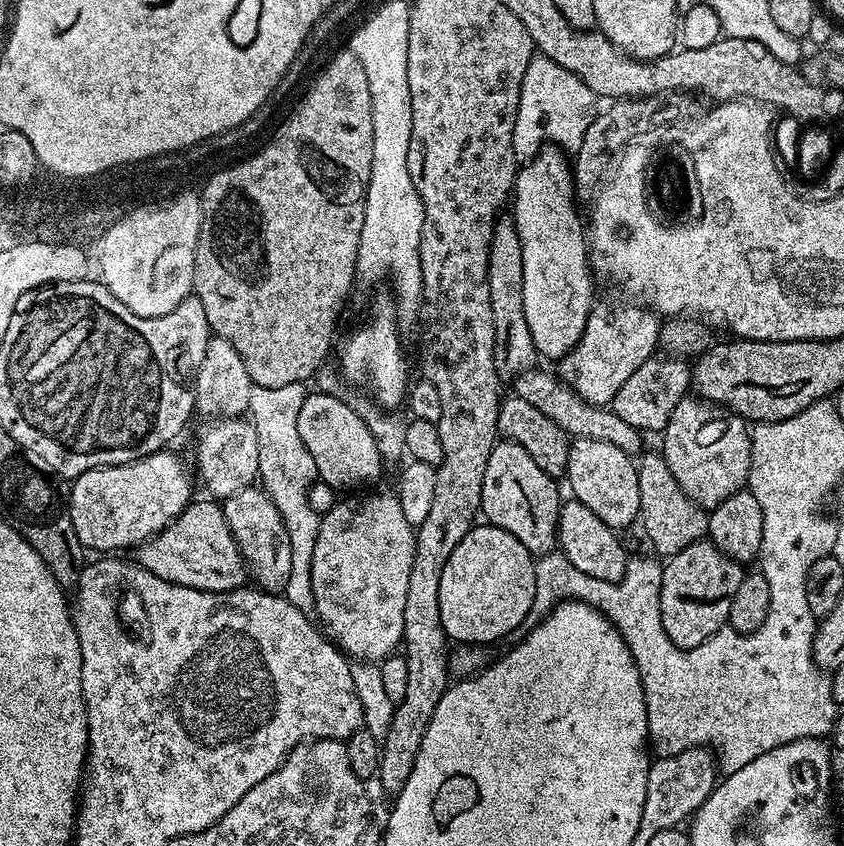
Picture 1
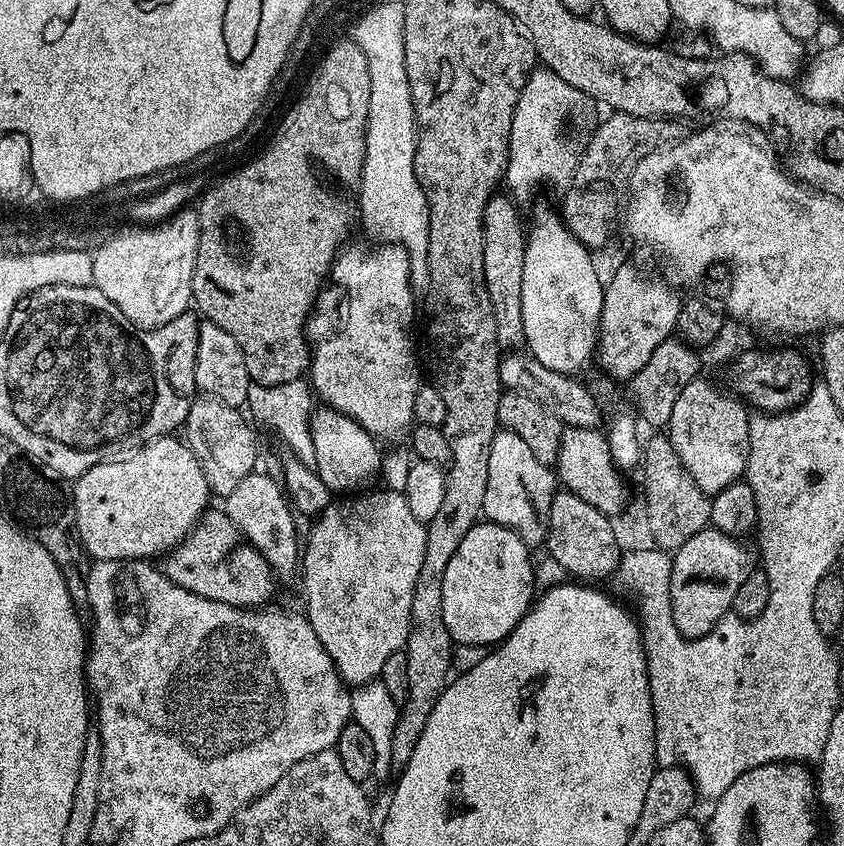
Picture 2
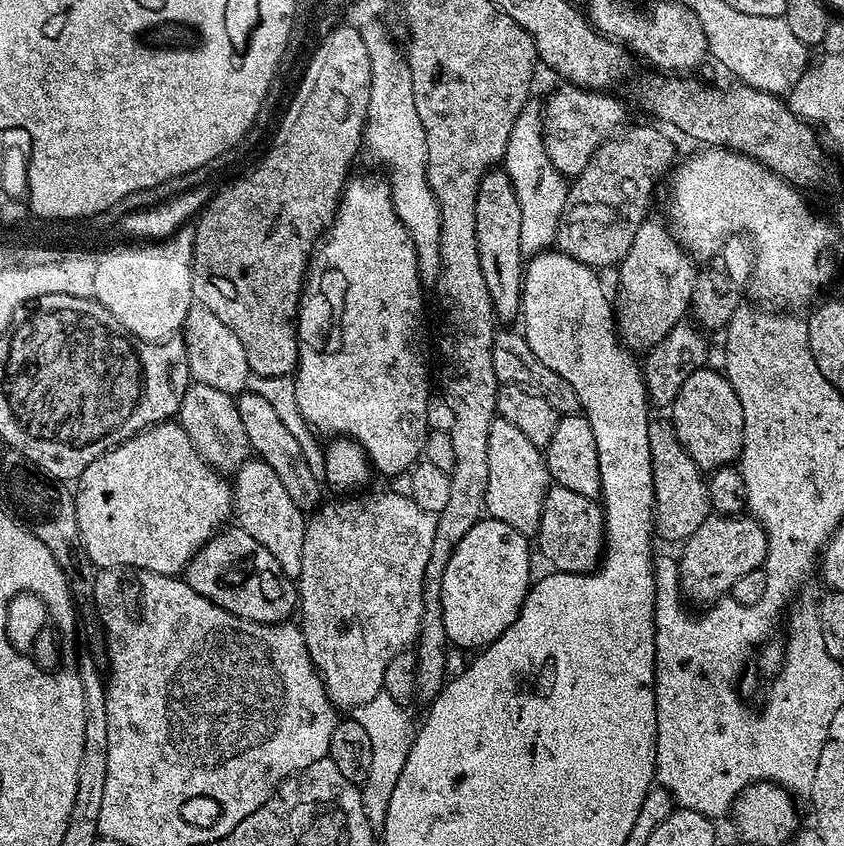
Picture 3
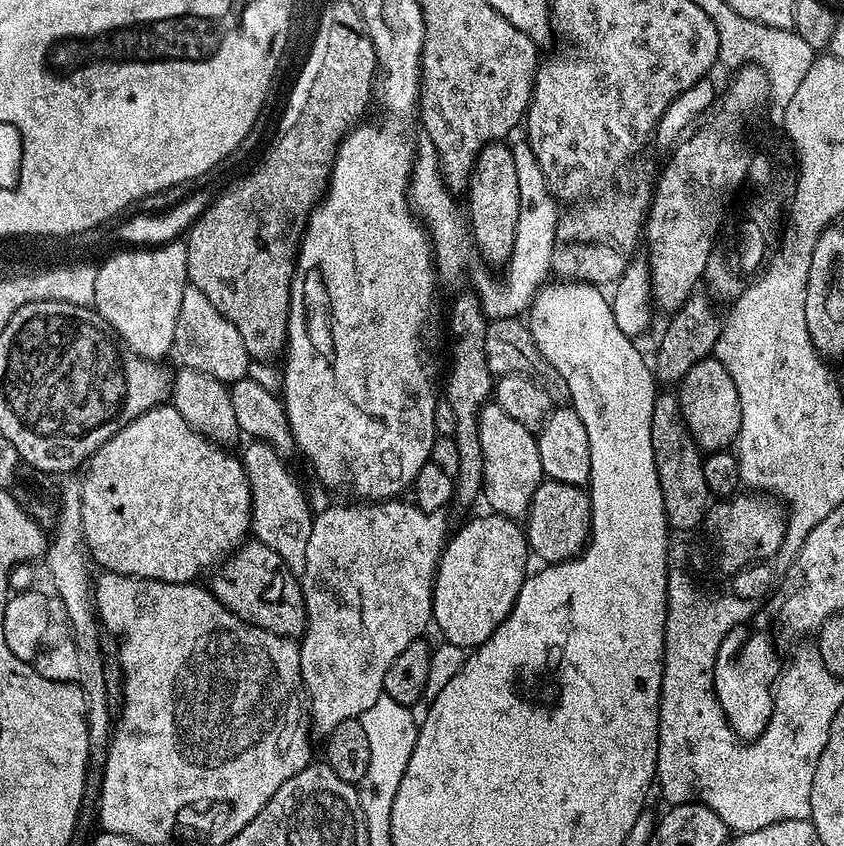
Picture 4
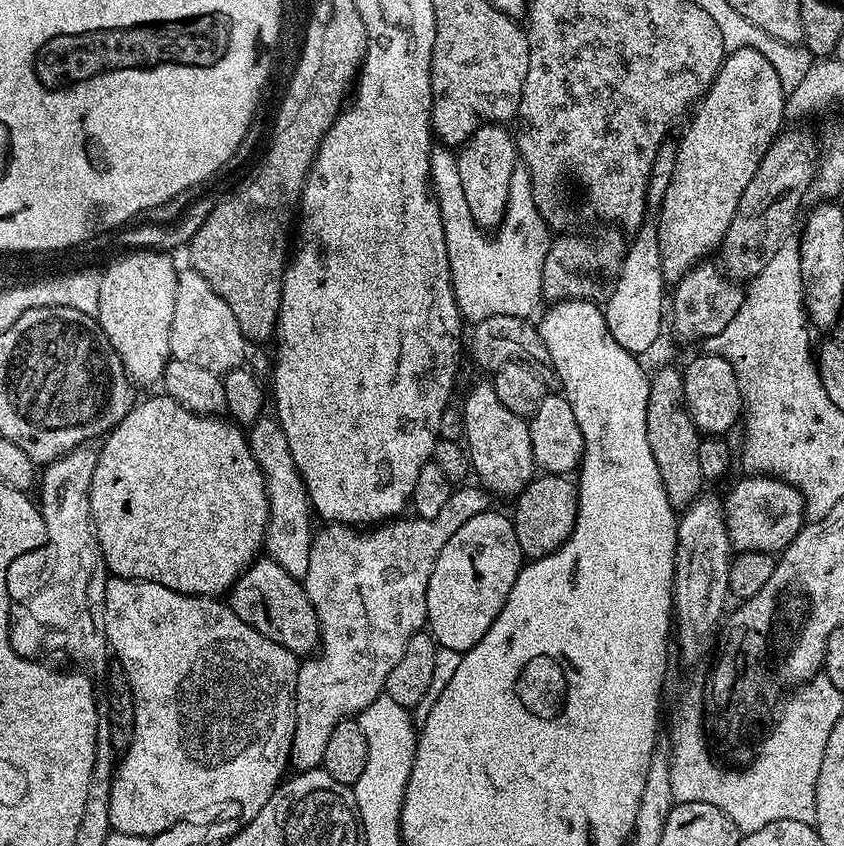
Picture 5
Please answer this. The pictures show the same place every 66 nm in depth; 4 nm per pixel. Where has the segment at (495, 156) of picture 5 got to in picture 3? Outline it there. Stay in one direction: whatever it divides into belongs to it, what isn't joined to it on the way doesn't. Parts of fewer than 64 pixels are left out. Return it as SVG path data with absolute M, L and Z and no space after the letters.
M497 166L488 172L478 186L478 198L474 202L474 234L478 242L478 262L482 262L482 279L490 290L490 302L496 311L497 321L512 320L521 315L524 302L524 269L526 257L522 250L522 206L517 185Z

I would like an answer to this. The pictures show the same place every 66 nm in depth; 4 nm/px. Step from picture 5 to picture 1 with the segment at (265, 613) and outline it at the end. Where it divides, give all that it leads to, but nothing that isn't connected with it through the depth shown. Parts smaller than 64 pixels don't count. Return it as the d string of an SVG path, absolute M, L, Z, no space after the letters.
M193 499L182 514L158 534L145 540L134 552L135 563L166 582L207 592L232 592L245 587L248 566L226 522L223 507L215 499Z

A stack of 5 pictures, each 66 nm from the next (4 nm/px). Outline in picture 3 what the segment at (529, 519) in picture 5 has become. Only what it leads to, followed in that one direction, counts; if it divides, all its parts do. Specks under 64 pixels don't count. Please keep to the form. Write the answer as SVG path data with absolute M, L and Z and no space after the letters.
M552 484L549 487L548 493L546 494L546 498L542 502L542 518L538 522L538 530L536 531L536 535L534 537L535 547L538 549L540 547L540 552L544 555L544 560L551 566L555 571L558 572L590 572L593 571L601 563L603 554L604 554L604 510L603 507L596 500L591 500L590 498L586 498L582 494L574 494L574 490L566 490L566 486L558 486L557 484Z

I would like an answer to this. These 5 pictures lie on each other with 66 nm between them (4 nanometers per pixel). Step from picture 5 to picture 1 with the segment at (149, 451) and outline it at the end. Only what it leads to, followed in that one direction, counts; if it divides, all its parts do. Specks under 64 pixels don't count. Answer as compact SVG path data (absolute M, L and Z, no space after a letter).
M172 450L155 452L129 464L111 464L86 470L86 474L75 477L71 484L72 493L67 493L66 499L70 522L74 522L74 534L78 534L78 542L85 549L92 551L93 548L96 554L120 554L123 548L135 549L176 520L194 496L192 480L183 462Z

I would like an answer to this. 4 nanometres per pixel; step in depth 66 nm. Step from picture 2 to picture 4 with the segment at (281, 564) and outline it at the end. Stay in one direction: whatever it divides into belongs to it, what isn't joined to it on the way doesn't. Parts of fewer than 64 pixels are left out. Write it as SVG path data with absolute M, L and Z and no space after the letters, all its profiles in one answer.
M253 439L242 451L244 469L250 482L252 495L251 535L261 544L270 546L282 562L286 562L293 576L299 578L306 570L306 546L310 543L310 530L314 508L308 505L298 481L287 468L285 457L275 452L267 440Z

